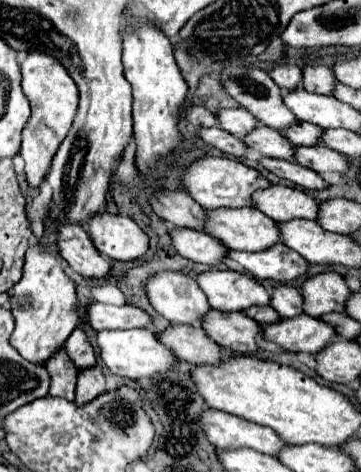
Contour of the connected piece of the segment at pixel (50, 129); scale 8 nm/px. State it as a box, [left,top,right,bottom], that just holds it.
[20,53,78,189]

